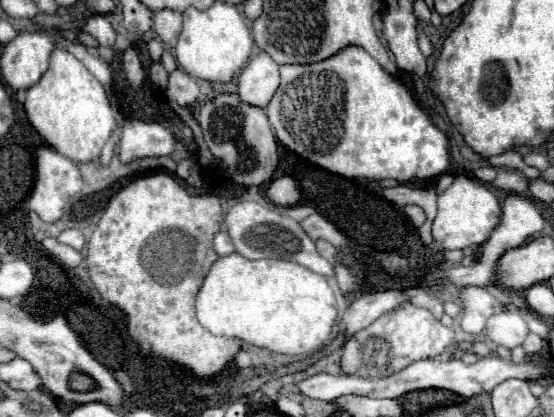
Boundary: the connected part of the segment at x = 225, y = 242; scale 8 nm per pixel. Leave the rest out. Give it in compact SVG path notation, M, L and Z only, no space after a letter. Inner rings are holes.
M223 230L215 234L213 246L215 246L215 252L217 252L219 256L227 256L227 254L233 254L233 252L235 252L235 246L231 244L231 238L229 238L227 232L223 232Z

